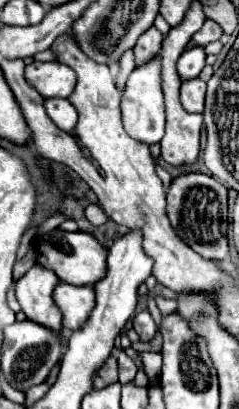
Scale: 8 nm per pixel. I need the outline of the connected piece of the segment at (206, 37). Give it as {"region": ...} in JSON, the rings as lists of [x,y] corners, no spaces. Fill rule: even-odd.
{"region":[[[206,19],[206,21],[204,21],[204,27],[192,37],[192,41],[196,41],[198,45],[200,45],[200,43],[208,45],[208,43],[212,43],[212,41],[218,41],[220,37],[222,37],[220,25],[218,25],[218,23],[212,23],[212,19]]]}

